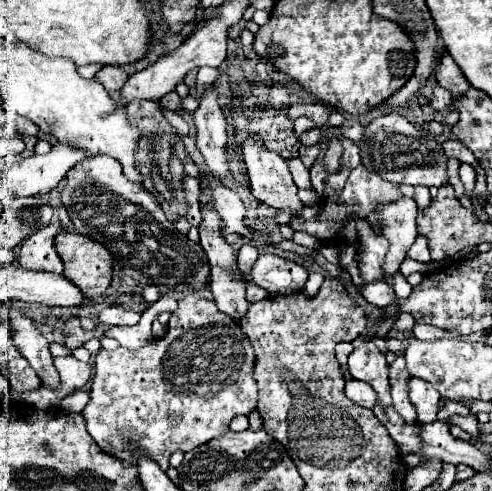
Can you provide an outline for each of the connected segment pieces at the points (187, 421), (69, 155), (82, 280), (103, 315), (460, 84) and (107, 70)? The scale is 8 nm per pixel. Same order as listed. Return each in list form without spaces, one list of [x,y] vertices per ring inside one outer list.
[[[188,292],[178,298],[178,308],[170,316],[168,332],[164,338],[152,340],[140,350],[100,350],[94,362],[96,374],[90,390],[90,402],[82,410],[82,416],[86,418],[90,436],[102,450],[130,460],[132,464],[132,450],[126,446],[120,428],[136,428],[138,444],[142,446],[144,454],[156,460],[162,470],[168,470],[168,458],[172,452],[188,452],[226,434],[234,416],[248,416],[256,408],[256,354],[250,340],[242,328],[230,320],[230,316],[218,312],[214,300],[202,298],[198,292]]]
[[[56,144],[44,156],[34,154],[12,164],[2,172],[2,178],[14,196],[44,194],[56,188],[58,182],[66,176],[66,172],[84,156],[84,150]]]
[[[60,232],[54,242],[56,242],[56,250],[64,262],[64,276],[70,278],[72,284],[80,288],[80,292],[86,296],[86,300],[98,302],[106,294],[106,288],[112,278],[110,252],[102,244],[90,240],[88,236],[82,236],[78,232]]]
[[[110,306],[110,308],[104,308],[98,314],[98,318],[100,318],[100,322],[106,322],[106,324],[134,326],[142,318],[142,312],[140,310],[126,310],[122,306]]]
[[[444,54],[444,56],[442,56],[442,60],[440,60],[440,64],[438,64],[438,70],[436,70],[436,80],[438,80],[438,84],[440,84],[442,88],[448,88],[454,98],[462,96],[462,94],[470,88],[468,80],[466,80],[464,74],[460,72],[458,64],[450,58],[450,54]]]
[[[102,66],[102,70],[94,78],[104,84],[104,88],[108,90],[108,94],[114,100],[120,100],[122,98],[122,86],[128,80],[128,72],[124,72],[124,68],[120,68],[120,66]]]

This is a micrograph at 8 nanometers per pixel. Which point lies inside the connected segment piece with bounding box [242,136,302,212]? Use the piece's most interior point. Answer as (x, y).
(270, 180)

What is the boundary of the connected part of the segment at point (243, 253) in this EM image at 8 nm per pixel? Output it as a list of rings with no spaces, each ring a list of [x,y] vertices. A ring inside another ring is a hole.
[[[244,244],[244,246],[238,250],[238,268],[240,268],[242,272],[250,272],[250,268],[254,266],[256,260],[258,260],[258,250],[256,250],[256,246]]]

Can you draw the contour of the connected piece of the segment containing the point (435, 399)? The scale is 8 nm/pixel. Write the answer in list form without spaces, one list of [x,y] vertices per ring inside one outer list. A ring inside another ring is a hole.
[[[410,378],[408,392],[410,392],[410,400],[412,400],[416,414],[418,414],[418,422],[420,424],[434,422],[436,414],[438,414],[438,402],[440,402],[438,390],[434,390],[434,386],[426,384],[424,380]]]

